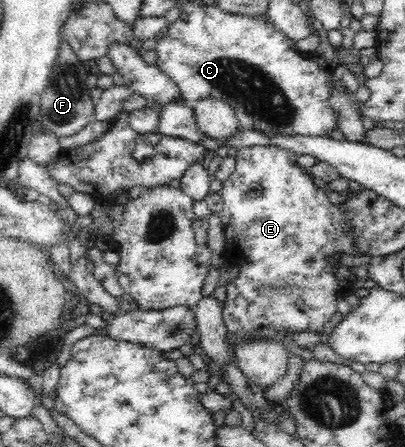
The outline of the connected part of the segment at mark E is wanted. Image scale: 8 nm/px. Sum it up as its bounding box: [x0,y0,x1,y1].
[219,146,356,353]

